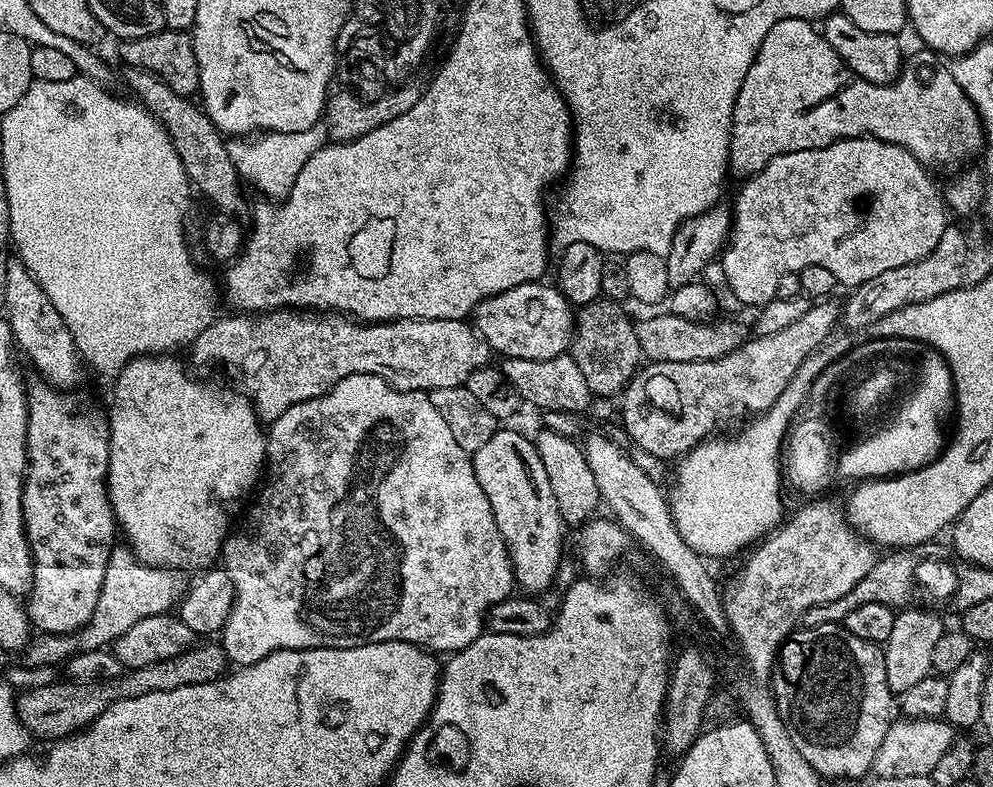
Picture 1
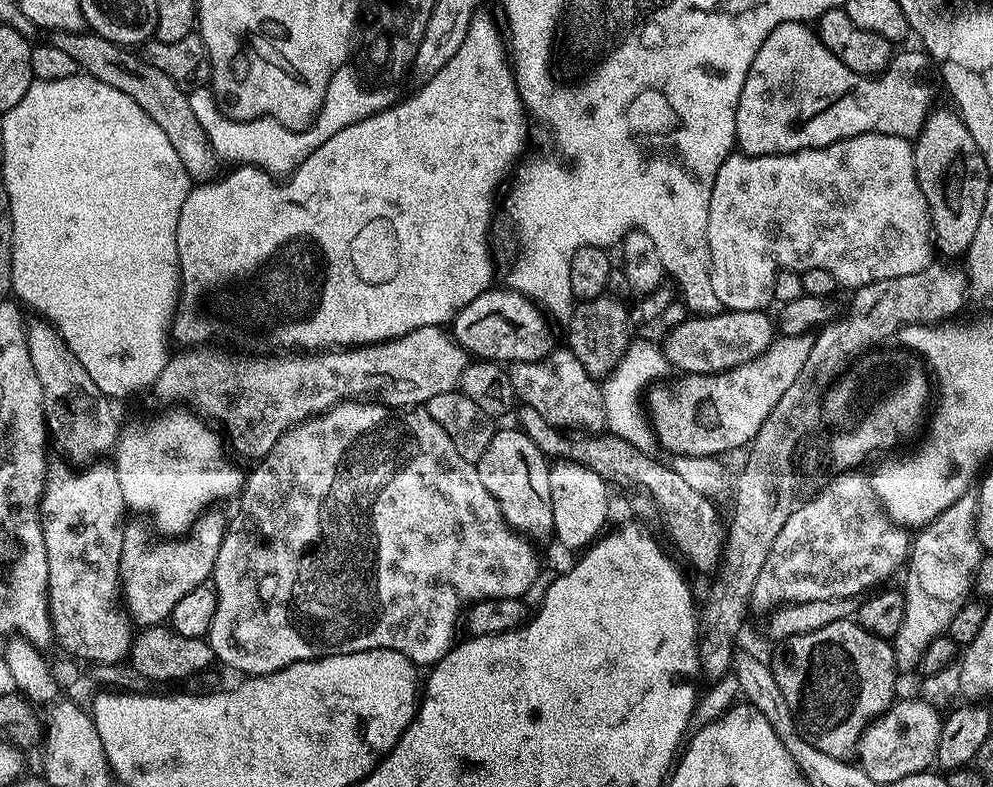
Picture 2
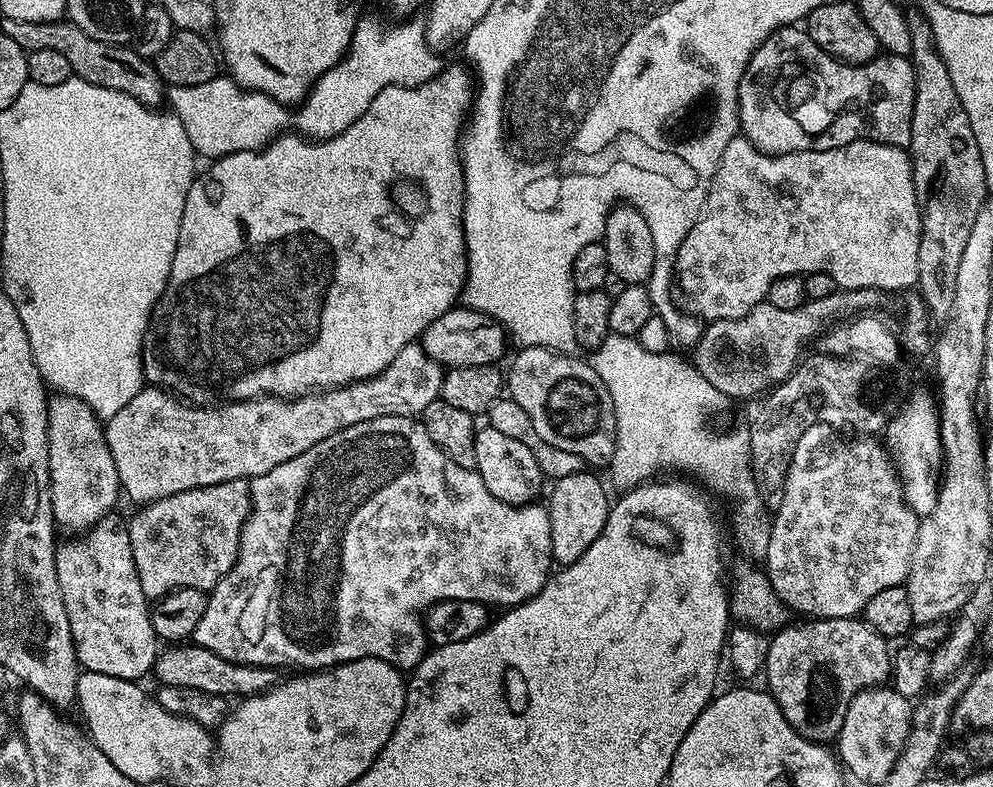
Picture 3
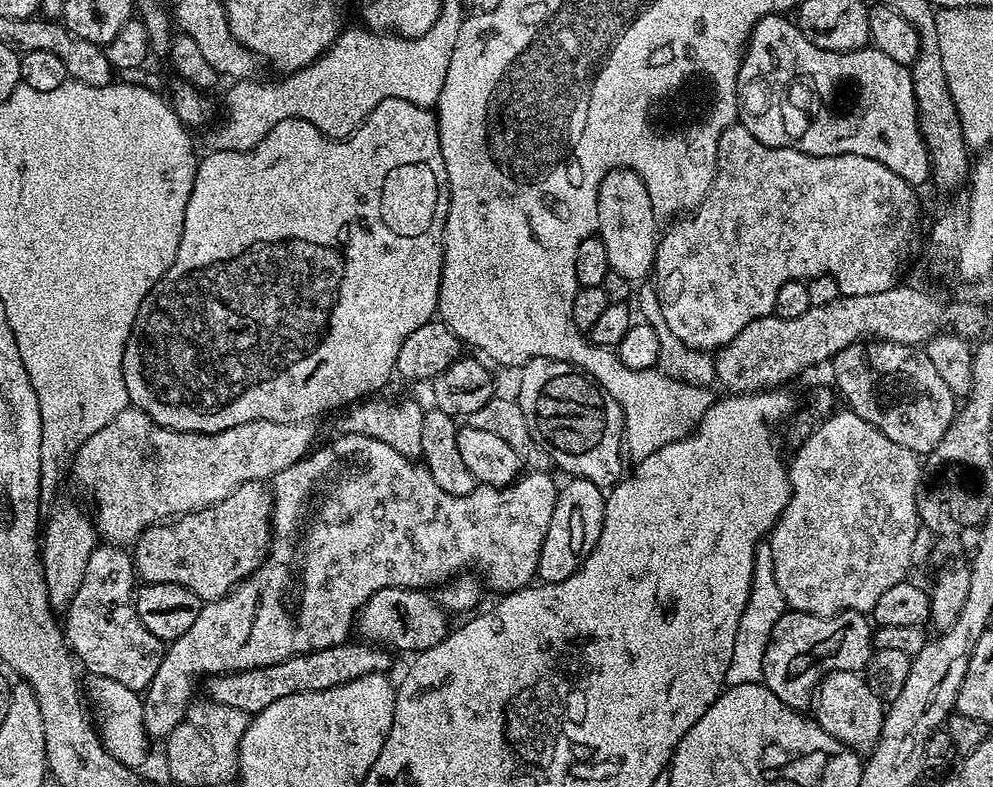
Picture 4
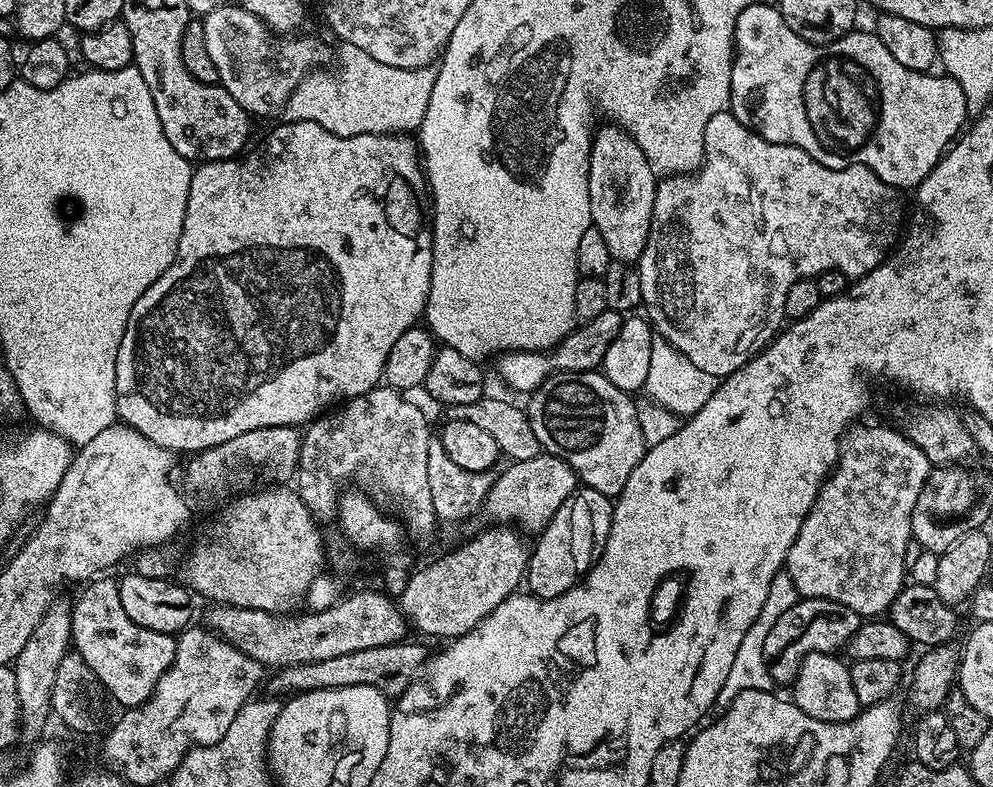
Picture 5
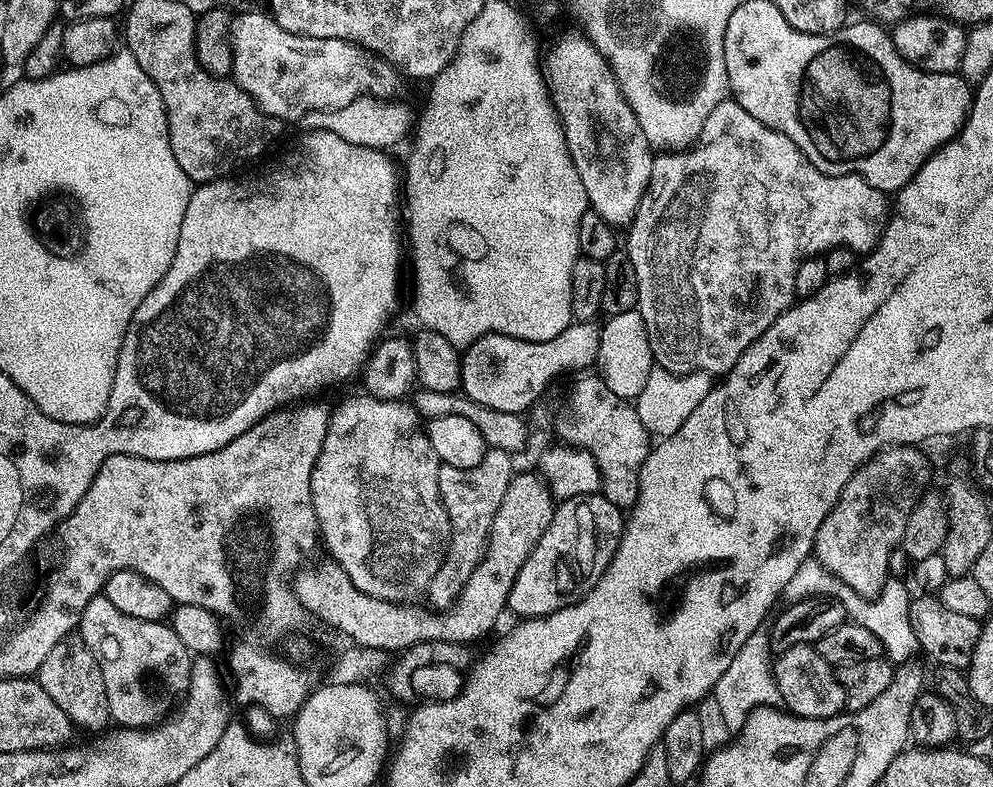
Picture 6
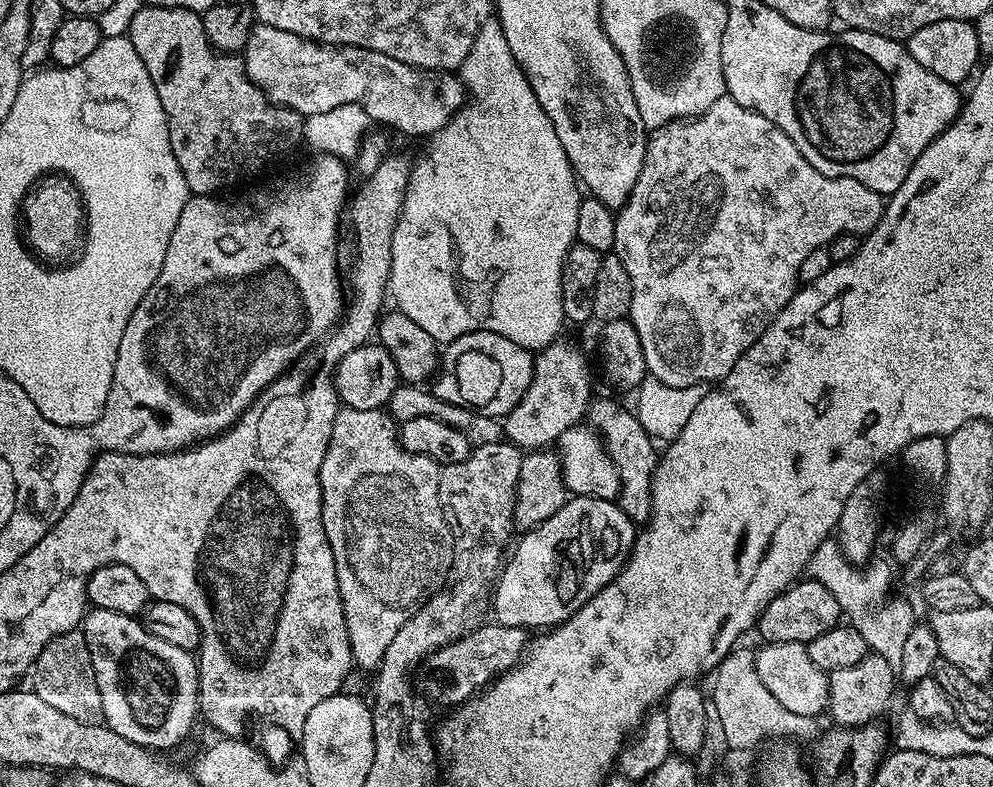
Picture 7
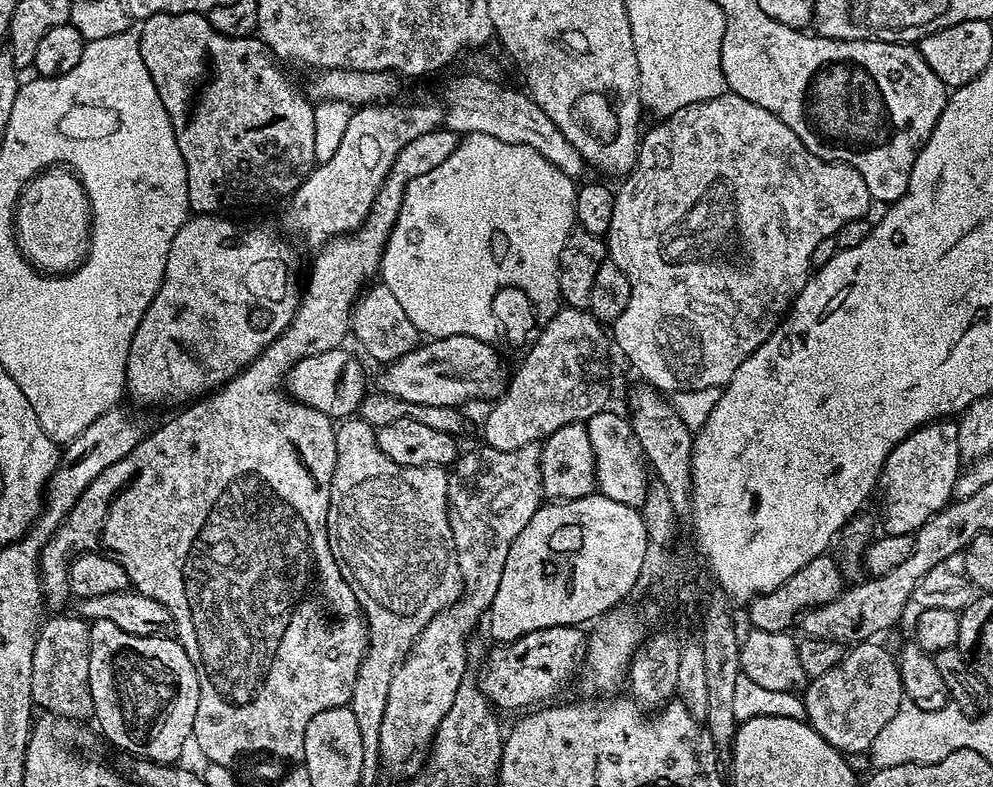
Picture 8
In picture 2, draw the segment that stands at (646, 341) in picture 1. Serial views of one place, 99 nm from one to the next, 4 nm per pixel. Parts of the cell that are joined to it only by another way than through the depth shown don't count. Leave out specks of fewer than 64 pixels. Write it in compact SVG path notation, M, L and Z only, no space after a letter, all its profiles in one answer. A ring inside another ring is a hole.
M721 310L716 316L699 316L693 315L691 318L685 318L676 328L667 333L665 340L662 340L664 356L668 359L669 365L676 368L680 374L691 374L694 376L712 376L716 372L730 372L757 360L772 345L774 339L774 320L768 317L767 311L761 310L738 310L729 312Z

